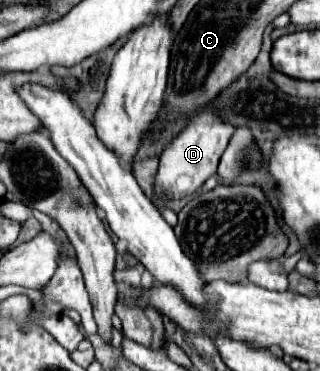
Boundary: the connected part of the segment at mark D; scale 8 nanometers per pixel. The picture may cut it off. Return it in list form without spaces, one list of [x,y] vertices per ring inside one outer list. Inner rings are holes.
[[[204,112],[196,118],[192,118],[190,126],[186,126],[186,130],[182,130],[182,134],[176,136],[174,142],[170,142],[166,146],[166,150],[160,154],[160,168],[158,168],[156,180],[154,180],[154,192],[156,192],[154,206],[158,208],[158,212],[170,226],[176,224],[176,212],[168,206],[168,202],[194,194],[210,176],[216,174],[220,156],[226,150],[232,134],[234,134],[234,130],[230,124],[224,124],[212,112]]]

